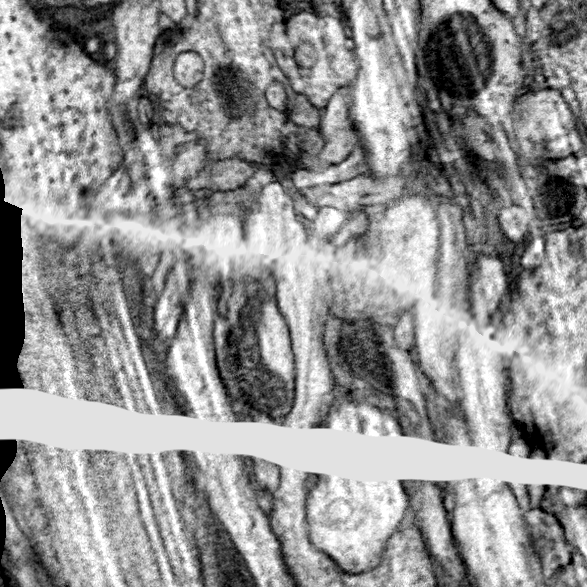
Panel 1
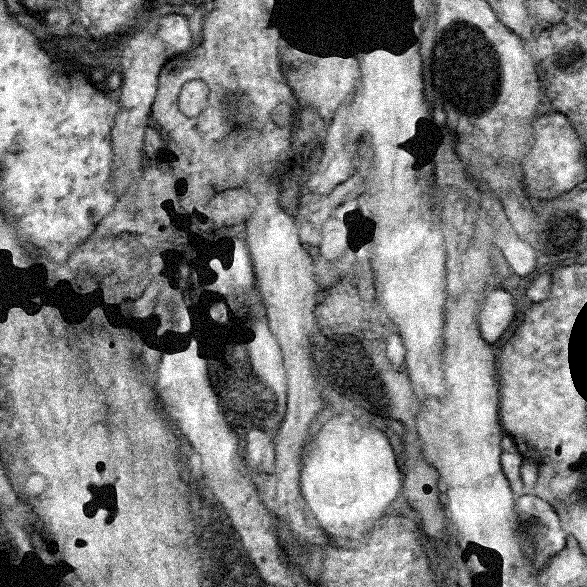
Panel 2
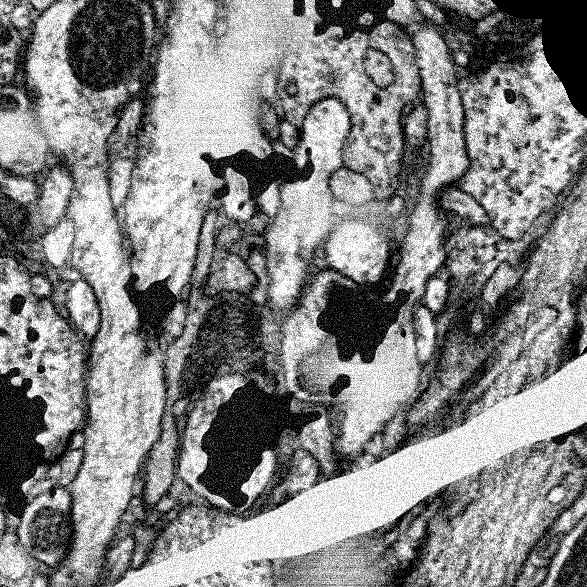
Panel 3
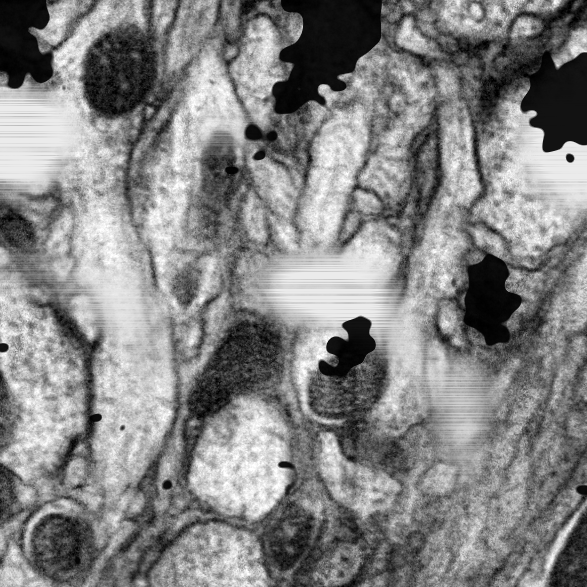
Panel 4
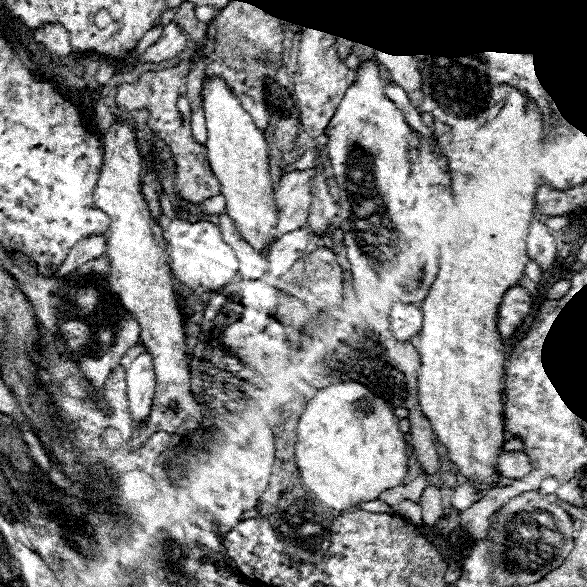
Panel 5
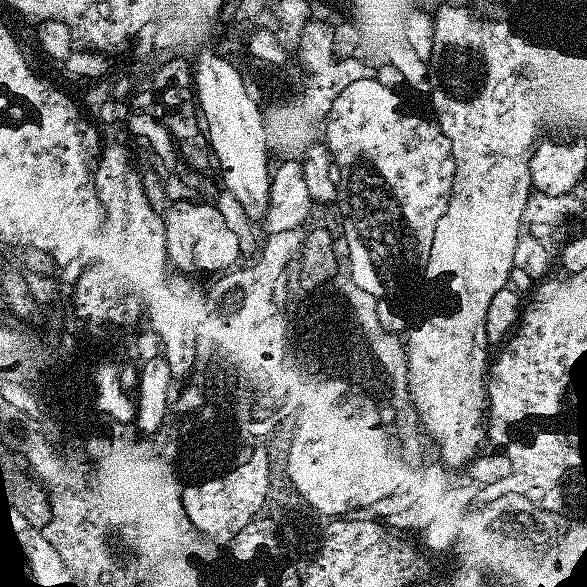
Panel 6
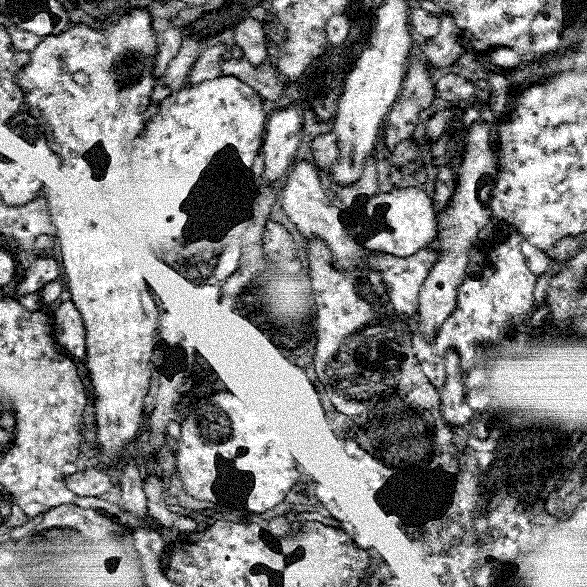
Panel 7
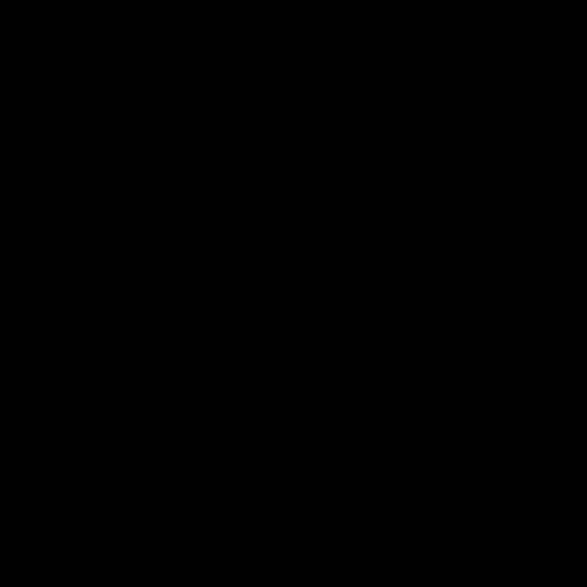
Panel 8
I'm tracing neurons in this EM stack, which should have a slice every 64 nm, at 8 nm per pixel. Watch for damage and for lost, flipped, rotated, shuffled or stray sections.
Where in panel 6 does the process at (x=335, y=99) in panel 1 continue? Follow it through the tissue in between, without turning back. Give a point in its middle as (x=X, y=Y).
(x=291, y=196)

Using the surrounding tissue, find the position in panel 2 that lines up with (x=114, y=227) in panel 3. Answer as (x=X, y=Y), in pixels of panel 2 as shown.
(x=461, y=249)

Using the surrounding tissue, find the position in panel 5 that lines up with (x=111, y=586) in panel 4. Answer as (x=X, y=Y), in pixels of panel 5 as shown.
(x=483, y=579)

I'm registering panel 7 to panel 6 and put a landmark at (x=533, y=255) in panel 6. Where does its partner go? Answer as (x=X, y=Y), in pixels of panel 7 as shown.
(x=43, y=263)

